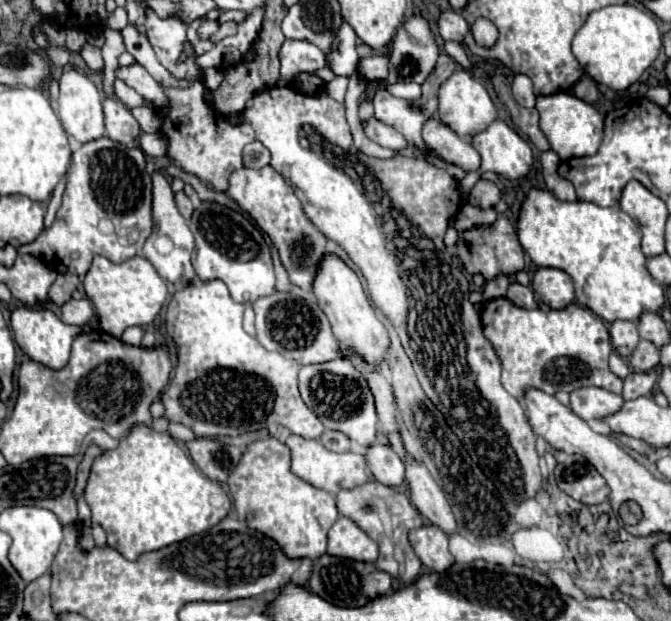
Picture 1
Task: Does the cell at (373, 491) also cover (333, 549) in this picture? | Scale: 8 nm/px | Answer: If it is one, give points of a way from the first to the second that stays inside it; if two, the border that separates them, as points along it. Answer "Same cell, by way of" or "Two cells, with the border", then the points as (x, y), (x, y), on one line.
Two cells, with the border (340, 517), (345, 516), (354, 520), (378, 544), (379, 554), (375, 563)

